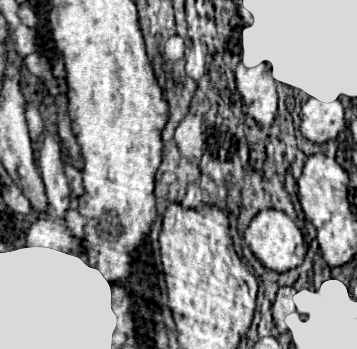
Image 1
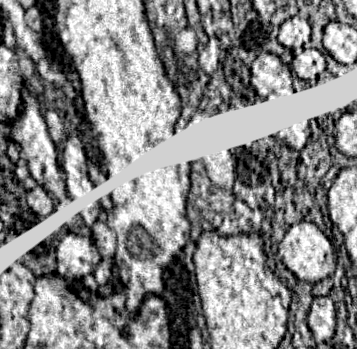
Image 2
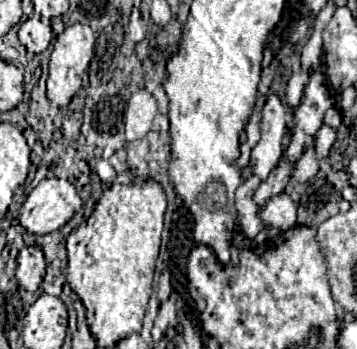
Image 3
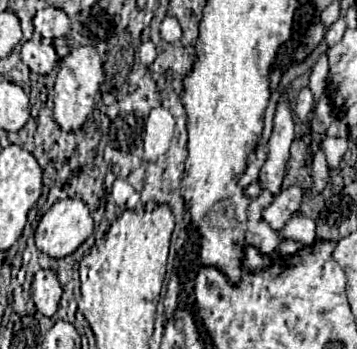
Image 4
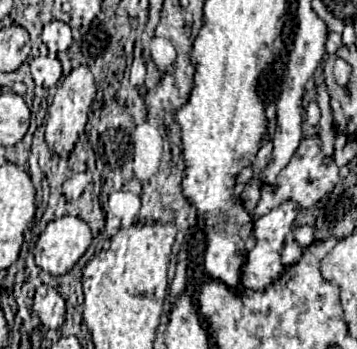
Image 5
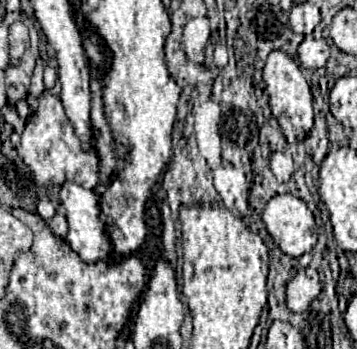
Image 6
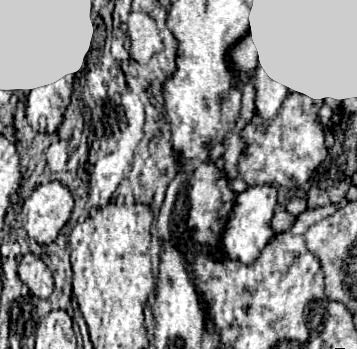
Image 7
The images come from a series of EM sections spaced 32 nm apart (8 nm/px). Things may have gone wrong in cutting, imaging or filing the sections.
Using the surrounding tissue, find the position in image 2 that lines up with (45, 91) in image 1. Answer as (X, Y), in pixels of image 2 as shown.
(62, 97)

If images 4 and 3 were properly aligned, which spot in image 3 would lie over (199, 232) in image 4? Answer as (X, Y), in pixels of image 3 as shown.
(192, 211)

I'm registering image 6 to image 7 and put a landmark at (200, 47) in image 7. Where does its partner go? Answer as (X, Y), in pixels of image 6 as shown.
(140, 49)

